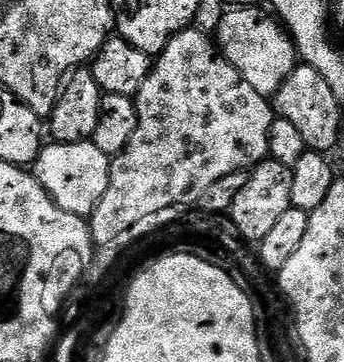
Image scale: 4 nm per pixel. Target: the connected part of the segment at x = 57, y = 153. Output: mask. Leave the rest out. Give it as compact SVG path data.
M48 142L39 152L33 164L36 181L49 193L51 200L65 213L91 216L97 209L101 197L105 197L105 189L109 189L112 156L101 153L97 145L86 143Z

